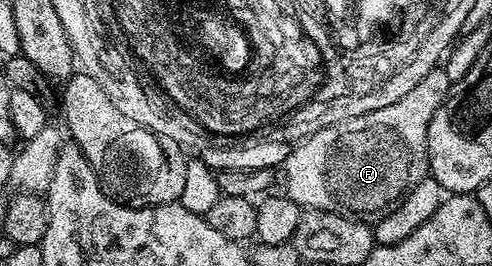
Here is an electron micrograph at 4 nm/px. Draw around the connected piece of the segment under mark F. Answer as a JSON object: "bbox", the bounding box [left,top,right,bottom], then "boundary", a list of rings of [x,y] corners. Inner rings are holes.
{"bbox":[281,68,452,219],"boundary":[[[433,68],[407,95],[390,103],[389,107],[371,110],[367,114],[337,122],[336,125],[319,128],[315,133],[292,144],[291,154],[281,161],[282,192],[304,210],[320,209],[326,213],[340,213],[343,217],[356,219],[375,219],[390,213],[413,187],[417,187],[417,183],[421,183],[421,179],[429,176],[427,124],[429,119],[433,119],[433,111],[437,111],[437,107],[441,107],[447,98],[452,84],[446,68]]]}

